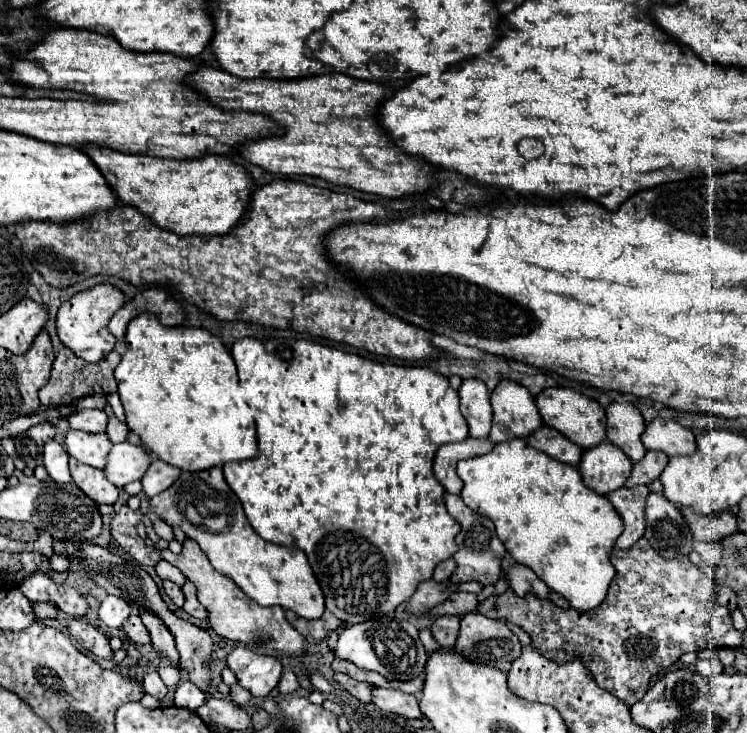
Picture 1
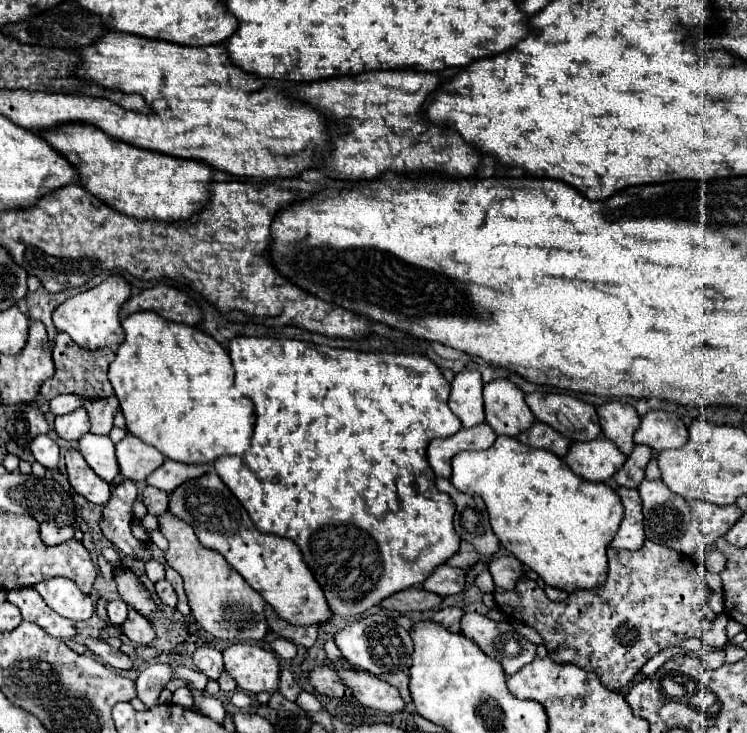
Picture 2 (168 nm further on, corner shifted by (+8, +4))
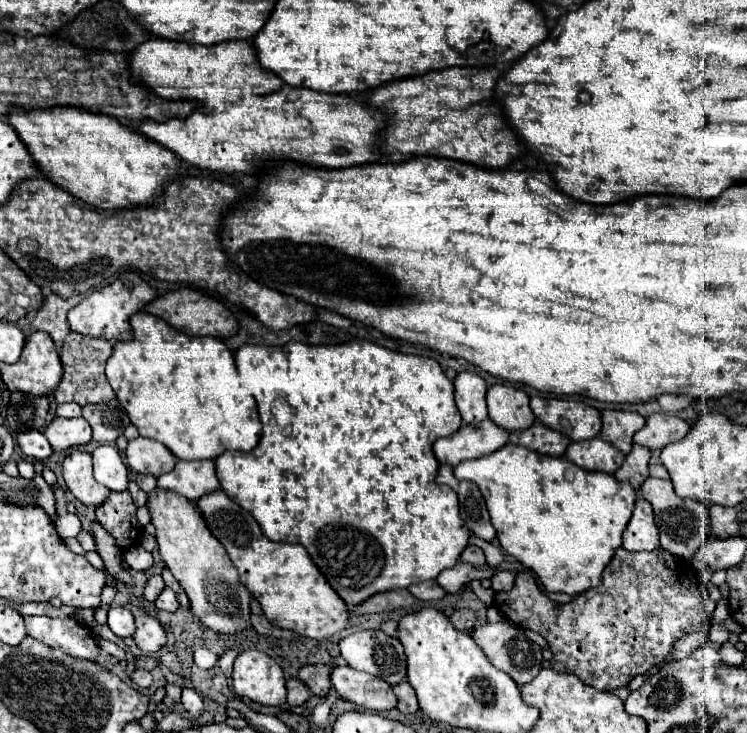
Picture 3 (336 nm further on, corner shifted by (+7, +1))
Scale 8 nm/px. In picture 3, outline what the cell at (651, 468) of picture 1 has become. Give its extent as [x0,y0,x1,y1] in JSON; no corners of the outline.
[615,444,651,488]

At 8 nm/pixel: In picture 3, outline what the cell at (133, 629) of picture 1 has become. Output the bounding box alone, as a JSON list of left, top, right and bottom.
[133,614,167,654]

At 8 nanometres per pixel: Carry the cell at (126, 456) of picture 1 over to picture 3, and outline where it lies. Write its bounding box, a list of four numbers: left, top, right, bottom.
[125,436,177,478]

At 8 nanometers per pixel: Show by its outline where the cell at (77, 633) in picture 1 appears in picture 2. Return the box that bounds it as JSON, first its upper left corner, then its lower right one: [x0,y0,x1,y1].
[84,637,134,669]

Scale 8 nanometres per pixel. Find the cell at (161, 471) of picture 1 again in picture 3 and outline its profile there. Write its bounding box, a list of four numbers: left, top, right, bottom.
[157,460,219,500]

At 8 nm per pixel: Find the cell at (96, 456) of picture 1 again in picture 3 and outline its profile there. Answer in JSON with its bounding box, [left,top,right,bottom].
[91,444,129,492]

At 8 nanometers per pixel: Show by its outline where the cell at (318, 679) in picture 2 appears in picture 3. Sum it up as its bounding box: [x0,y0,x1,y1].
[297,664,331,698]

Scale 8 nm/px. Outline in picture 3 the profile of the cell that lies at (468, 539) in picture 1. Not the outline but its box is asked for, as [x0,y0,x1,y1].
[437,464,495,540]

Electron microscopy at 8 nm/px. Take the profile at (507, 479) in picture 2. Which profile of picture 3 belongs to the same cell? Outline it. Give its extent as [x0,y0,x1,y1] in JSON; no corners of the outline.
[455,444,635,594]

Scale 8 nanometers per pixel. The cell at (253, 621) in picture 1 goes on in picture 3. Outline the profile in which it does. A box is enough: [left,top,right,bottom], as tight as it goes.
[147,486,251,634]

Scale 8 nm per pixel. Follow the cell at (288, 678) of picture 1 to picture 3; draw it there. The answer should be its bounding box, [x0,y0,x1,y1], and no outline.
[287,680,311,706]

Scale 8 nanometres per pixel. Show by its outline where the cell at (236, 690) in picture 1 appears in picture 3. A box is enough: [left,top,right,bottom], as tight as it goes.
[219,650,239,678]

